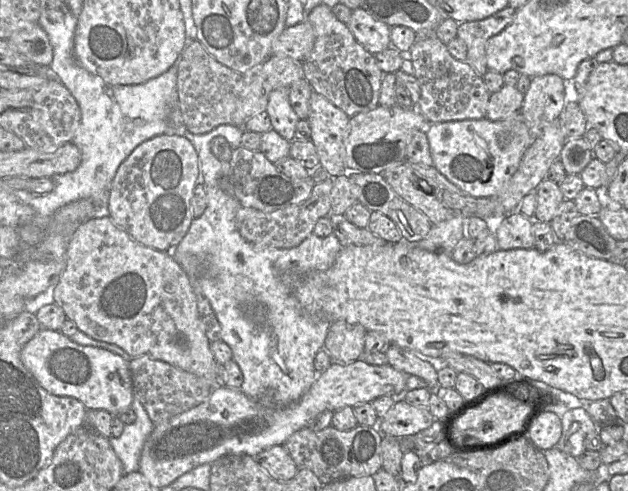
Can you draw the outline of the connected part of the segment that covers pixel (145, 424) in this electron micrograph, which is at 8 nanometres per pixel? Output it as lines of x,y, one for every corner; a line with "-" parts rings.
138,398
133,399
131,408
136,414
135,422
124,425
119,437
109,438
112,448
123,465
124,474
139,470
142,449
155,427

